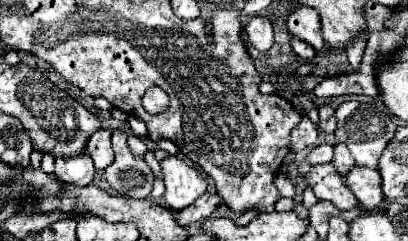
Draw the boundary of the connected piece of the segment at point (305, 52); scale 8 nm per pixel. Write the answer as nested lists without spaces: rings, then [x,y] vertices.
[[[292,37],[292,49],[294,49],[294,53],[298,57],[302,57],[306,61],[310,61],[316,55],[316,51],[312,49],[312,45],[306,45],[306,41],[298,41],[298,37]]]

